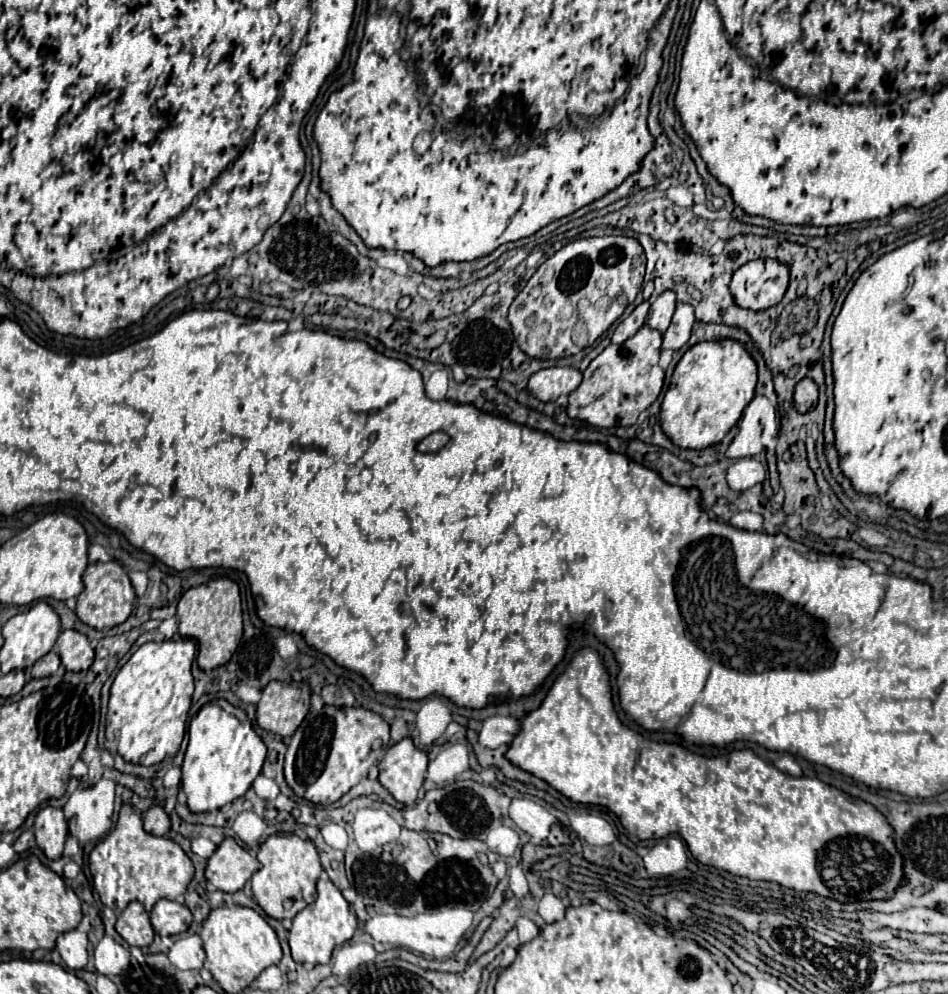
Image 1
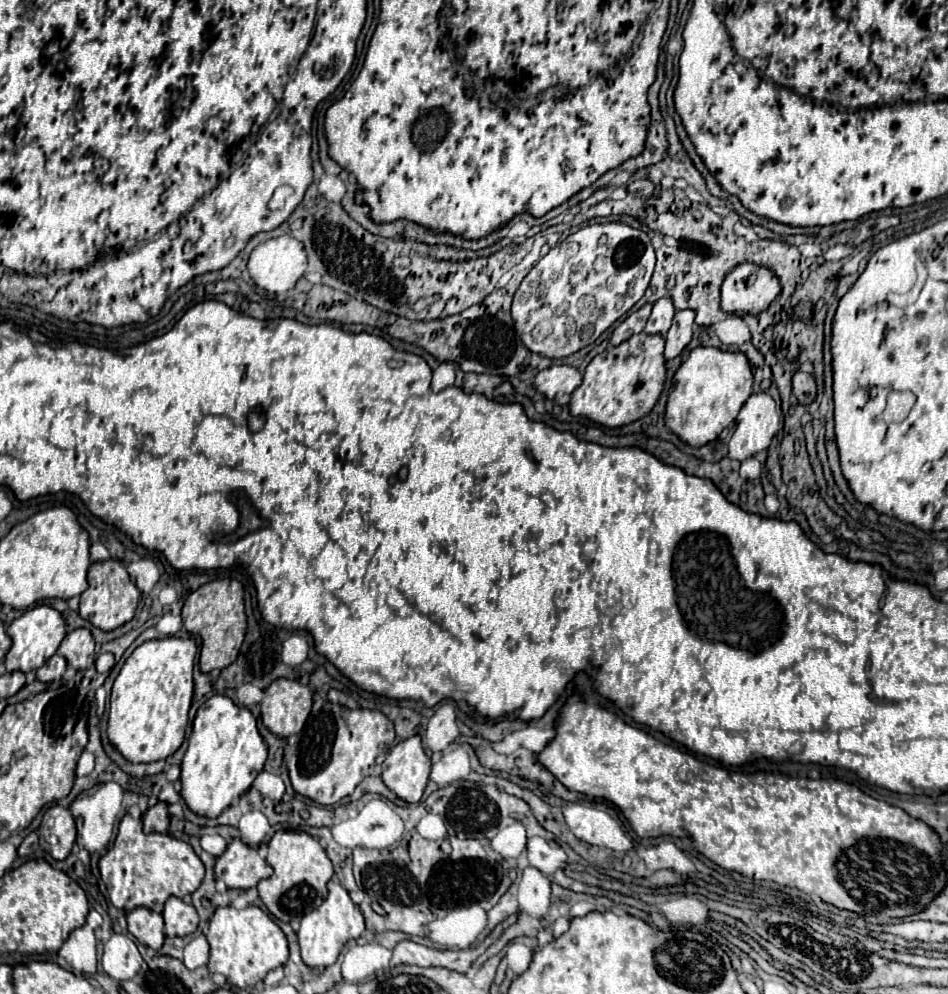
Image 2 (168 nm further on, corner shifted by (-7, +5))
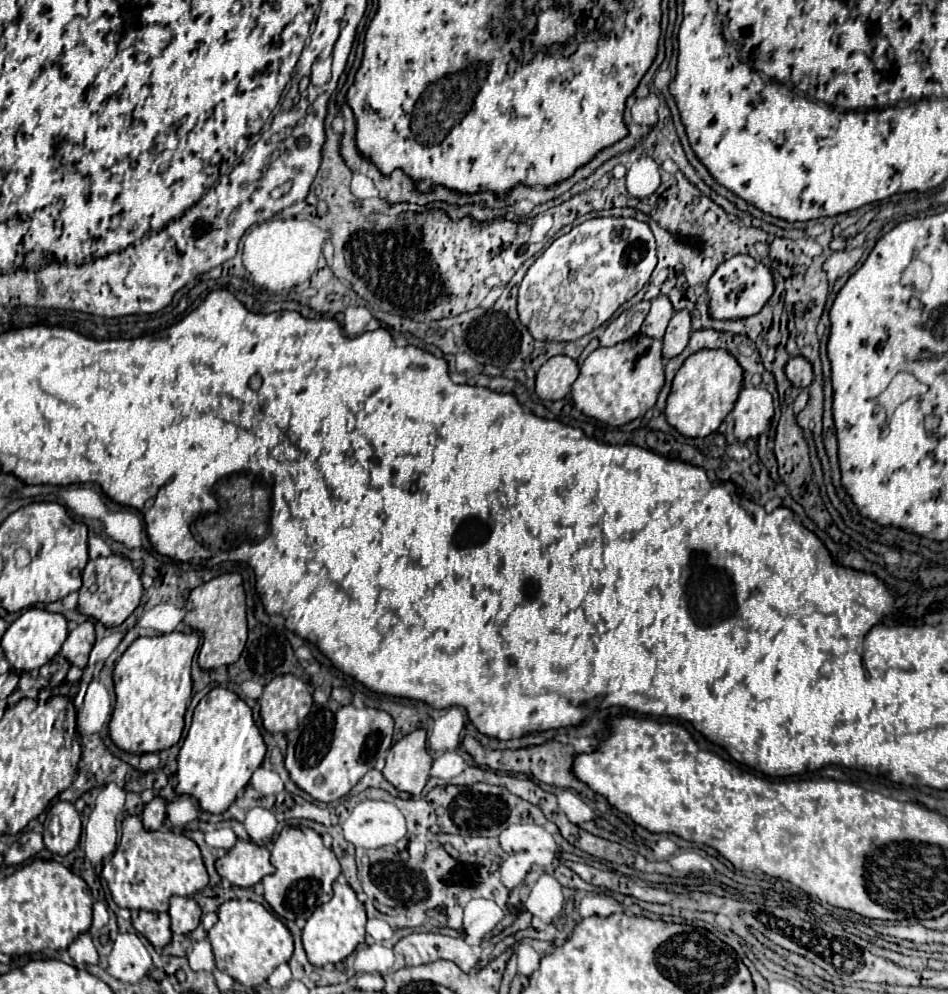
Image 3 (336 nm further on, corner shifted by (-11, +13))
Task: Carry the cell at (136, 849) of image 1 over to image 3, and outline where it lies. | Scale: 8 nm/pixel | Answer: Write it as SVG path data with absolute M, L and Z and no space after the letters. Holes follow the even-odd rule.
M127 816L121 824L123 834L115 854L103 866L103 878L109 884L117 906L129 910L167 912L171 896L193 896L209 882L199 846L173 832L149 832L143 828L139 816Z

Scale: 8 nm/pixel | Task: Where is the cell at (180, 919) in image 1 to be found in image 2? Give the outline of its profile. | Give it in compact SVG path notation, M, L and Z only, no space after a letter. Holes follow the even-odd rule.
M171 896L165 902L163 918L165 918L167 936L189 936L197 930L197 924L199 924L199 916L197 916L195 908L175 896Z

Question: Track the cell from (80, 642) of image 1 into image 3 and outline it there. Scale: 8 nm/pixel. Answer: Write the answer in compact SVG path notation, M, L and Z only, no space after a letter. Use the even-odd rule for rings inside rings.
M87 620L83 624L79 624L75 630L69 632L63 648L61 648L61 654L75 666L79 668L85 668L87 666L87 660L89 660L89 652L95 644L95 628L93 624Z

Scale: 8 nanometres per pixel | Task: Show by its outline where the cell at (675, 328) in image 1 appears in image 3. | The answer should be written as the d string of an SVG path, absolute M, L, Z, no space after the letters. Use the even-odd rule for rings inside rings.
M675 312L671 318L667 332L663 336L663 356L673 358L685 350L691 338L691 314L689 312Z

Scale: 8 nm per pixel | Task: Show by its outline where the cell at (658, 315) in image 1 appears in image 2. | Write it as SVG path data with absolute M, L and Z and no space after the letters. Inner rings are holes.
M661 298L653 304L653 310L651 310L651 316L647 320L647 326L645 326L645 334L661 334L665 336L669 326L671 326L671 320L675 316L675 308L671 304L671 300L667 298Z

